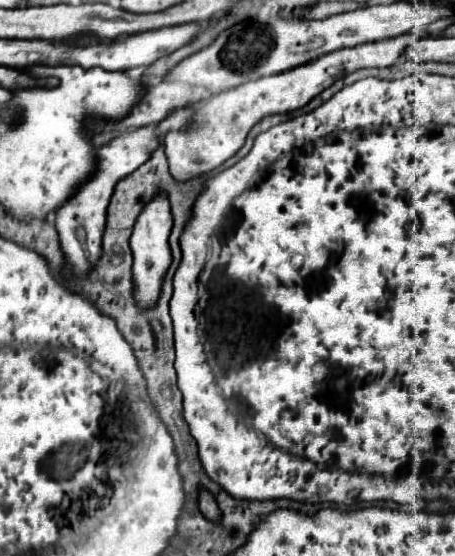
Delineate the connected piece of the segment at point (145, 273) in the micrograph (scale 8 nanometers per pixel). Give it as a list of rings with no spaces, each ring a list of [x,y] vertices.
[[[156,192],[154,198],[146,204],[146,208],[140,212],[132,236],[130,236],[130,248],[134,254],[134,296],[138,300],[138,306],[148,308],[152,306],[160,296],[162,278],[166,274],[166,268],[170,266],[170,246],[168,236],[172,230],[172,214],[170,214],[170,202],[166,192]]]

